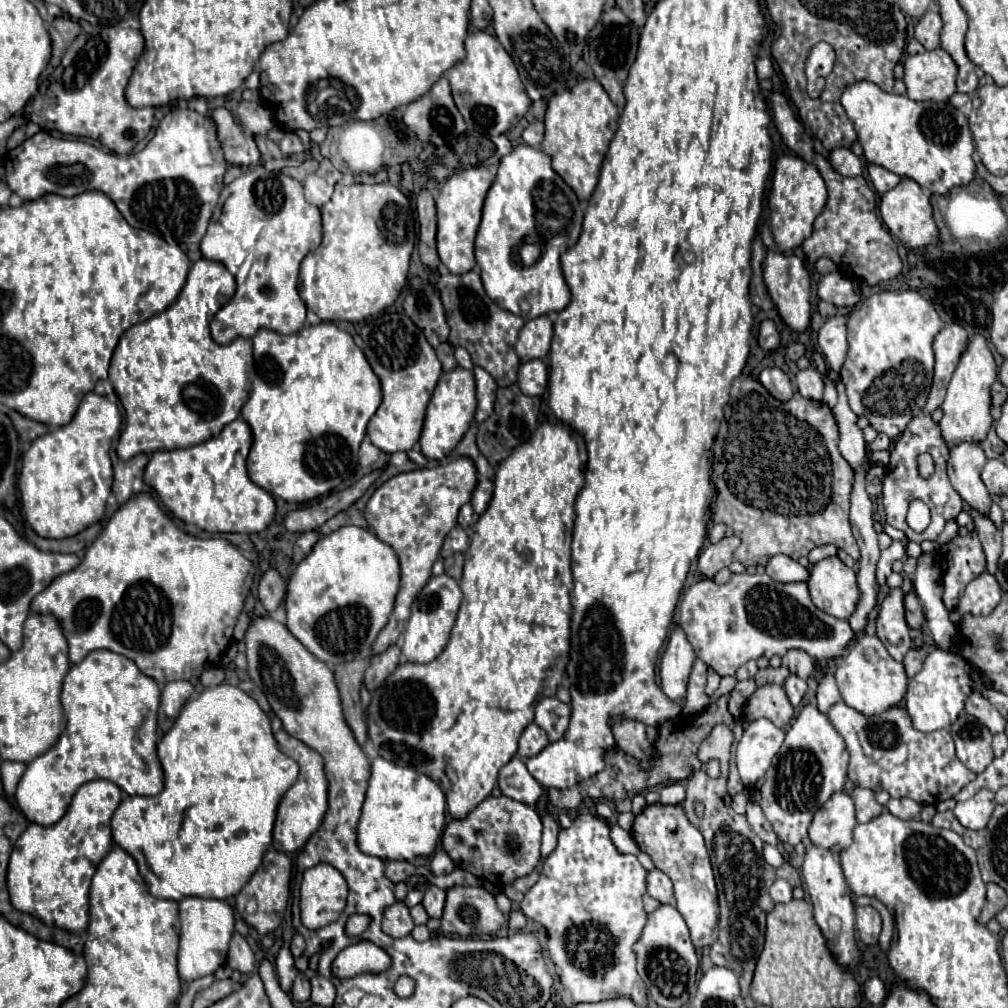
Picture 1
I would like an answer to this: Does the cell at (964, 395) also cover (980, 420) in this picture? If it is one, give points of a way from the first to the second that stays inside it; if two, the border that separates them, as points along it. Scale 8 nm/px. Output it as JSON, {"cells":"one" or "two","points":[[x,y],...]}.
{"cells":"one","points":[[974,406]]}

